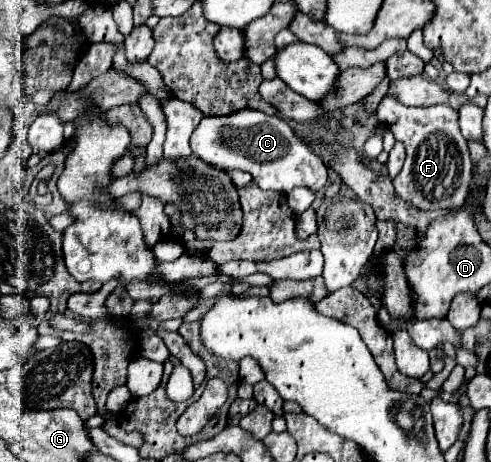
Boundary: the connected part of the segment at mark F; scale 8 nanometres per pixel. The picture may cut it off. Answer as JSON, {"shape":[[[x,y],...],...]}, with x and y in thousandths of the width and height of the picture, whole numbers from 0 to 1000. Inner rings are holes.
{"shape":[[[786,206],[766,249],[770,262],[790,271],[802,297],[827,314],[823,361],[798,387],[807,418],[855,457],[937,452],[957,422],[961,348],[949,301],[933,275],[933,245],[916,227],[884,227],[872,236],[827,232],[798,206]]]}

